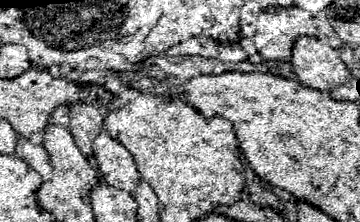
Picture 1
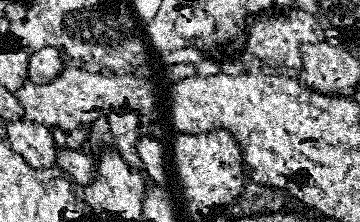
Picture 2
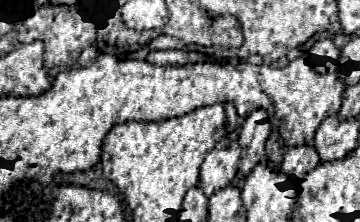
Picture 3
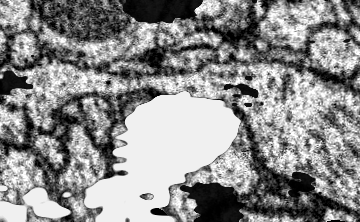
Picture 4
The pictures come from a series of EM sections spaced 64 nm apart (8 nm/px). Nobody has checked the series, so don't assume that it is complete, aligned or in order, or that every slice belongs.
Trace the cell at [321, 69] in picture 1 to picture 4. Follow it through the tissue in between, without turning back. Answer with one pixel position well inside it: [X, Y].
[332, 52]

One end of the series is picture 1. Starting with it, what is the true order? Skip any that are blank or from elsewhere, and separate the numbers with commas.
1, 4, 2, 3

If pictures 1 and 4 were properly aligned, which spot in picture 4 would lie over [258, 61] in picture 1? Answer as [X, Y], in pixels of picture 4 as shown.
[266, 48]

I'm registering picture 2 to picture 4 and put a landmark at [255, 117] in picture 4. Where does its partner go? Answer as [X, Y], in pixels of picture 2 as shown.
[245, 129]

